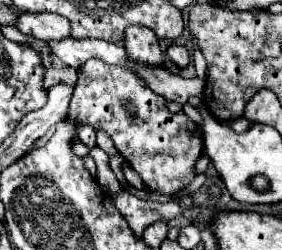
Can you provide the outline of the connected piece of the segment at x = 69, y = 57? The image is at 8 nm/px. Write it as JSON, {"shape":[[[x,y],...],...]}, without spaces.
{"shape":[[[66,37],[60,41],[46,41],[48,51],[58,57],[60,61],[64,61],[68,67],[72,69],[80,69],[88,59],[98,57],[104,63],[110,65],[118,65],[118,63],[126,63],[126,51],[114,43],[106,43],[100,39],[74,39],[74,37]]]}

